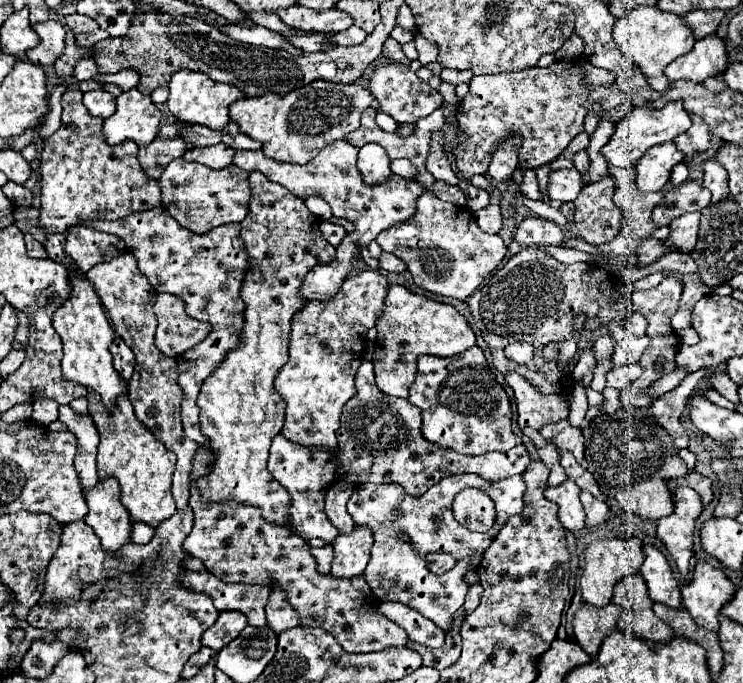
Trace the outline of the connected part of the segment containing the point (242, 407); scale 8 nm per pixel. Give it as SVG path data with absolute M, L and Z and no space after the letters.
M254 171L250 173L250 189L252 189L250 213L240 223L242 225L240 237L244 241L248 263L250 263L242 289L240 289L240 297L246 303L244 327L240 331L240 345L226 355L226 359L218 365L218 371L212 371L212 375L202 383L202 389L198 395L200 429L208 437L208 447L216 455L212 473L208 477L198 479L198 489L202 491L202 499L210 499L210 501L236 499L240 503L260 507L262 515L268 521L290 527L290 519L286 517L290 495L266 469L270 443L272 443L272 437L276 437L284 425L284 409L286 409L286 403L274 391L274 377L278 375L278 371L288 359L288 343L290 343L290 331L292 331L290 321L294 313L298 313L300 307L304 305L304 299L300 295L304 277L314 265L332 263L336 257L336 249L330 243L326 243L326 239L322 237L320 217L310 213L304 201L292 195L290 191L286 191L286 187L272 183L266 175L262 175L260 171Z

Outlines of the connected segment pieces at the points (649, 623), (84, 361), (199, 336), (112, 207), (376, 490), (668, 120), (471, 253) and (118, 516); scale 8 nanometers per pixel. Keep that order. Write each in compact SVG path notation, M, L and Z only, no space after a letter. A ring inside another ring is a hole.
M632 575L632 579L622 579L614 587L612 603L618 603L624 611L632 613L634 623L632 623L632 633L636 637L642 637L646 641L654 643L668 643L672 641L674 633L666 623L662 623L654 611L652 611L652 601L646 595L646 583L640 575Z
M72 271L70 283L72 283L72 291L68 299L52 315L52 325L56 333L60 335L62 349L64 349L62 375L68 381L84 385L86 389L94 389L96 393L100 393L104 405L112 407L118 395L128 393L128 383L116 373L112 365L112 355L108 351L114 339L114 329L110 327L110 321L100 305L100 297L94 285L86 279L86 275L82 271Z
M156 295L154 313L158 317L156 347L168 357L182 355L210 333L210 323L190 319L174 295Z
M70 87L62 95L61 127L40 149L40 227L50 233L66 233L72 225L92 219L116 221L136 211L148 211L162 205L158 181L150 179L138 163L138 145L134 141L124 141L120 145L108 145L102 135L104 119L92 117L82 105L82 91Z
M466 473L466 475L450 475L446 479L442 479L442 483L436 483L434 487L430 487L430 491L426 491L426 495L422 497L410 497L408 493L404 493L404 489L400 485L358 485L354 489L354 495L348 501L348 513L352 515L356 525L370 525L372 533L374 533L374 547L372 547L372 557L368 561L368 567L364 571L364 577L372 589L372 593L376 595L378 601L398 601L404 603L406 607L416 609L418 613L422 613L424 617L432 619L438 627L442 627L444 631L450 631L452 627L452 615L464 605L464 597L468 593L468 583L464 581L468 571L476 571L484 551L490 547L490 543L494 541L494 537L498 535L498 531L502 529L502 525L512 517L518 515L524 507L524 481L520 475L510 477L510 479L502 479L502 481L484 481L478 475ZM464 487L480 487L484 493L490 495L492 501L496 501L496 523L490 531L486 533L472 533L468 531L464 525L460 525L454 515L452 515L452 501L454 497L464 489ZM400 531L406 531L410 535L410 541L402 541L398 537ZM434 551L446 551L450 555L456 557L456 565L454 569L450 569L444 575L434 575L428 571L426 567L426 555L434 553Z
M670 101L662 109L648 109L648 107L632 107L630 115L622 119L622 123L616 125L616 131L612 139L602 149L602 155L608 159L608 165L614 167L634 167L638 159L654 145L666 143L676 139L678 135L686 133L692 125L690 115L686 113L682 101Z
M430 191L418 199L416 217L410 219L410 223L380 233L380 247L398 255L406 263L418 287L454 299L470 297L478 285L498 269L506 255L500 235L484 233L468 209L444 203Z
M102 479L94 487L84 489L84 497L86 497L86 503L88 503L88 513L86 513L84 521L96 531L96 535L102 541L102 547L110 549L110 551L116 551L118 547L128 543L132 523L130 523L130 515L128 515L126 507L122 507L122 503L120 503L120 485L118 485L118 481L116 479Z

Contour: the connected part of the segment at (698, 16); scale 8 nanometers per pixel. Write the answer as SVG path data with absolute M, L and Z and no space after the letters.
M718 9L716 11L690 11L684 15L686 23L690 23L690 27L694 29L696 39L716 33L722 17L724 17L724 11L718 11Z

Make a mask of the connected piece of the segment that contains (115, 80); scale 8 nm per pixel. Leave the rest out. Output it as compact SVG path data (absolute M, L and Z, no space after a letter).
M120 71L116 75L96 75L94 81L98 85L116 85L122 91L130 91L138 85L138 75L134 75L134 71Z

